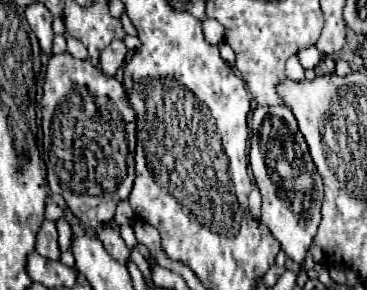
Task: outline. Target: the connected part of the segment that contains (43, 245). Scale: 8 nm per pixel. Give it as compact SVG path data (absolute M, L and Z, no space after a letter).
M44 221L42 227L38 229L36 235L36 251L42 257L48 259L60 259L60 249L58 249L58 233L56 233L56 223L54 221Z

